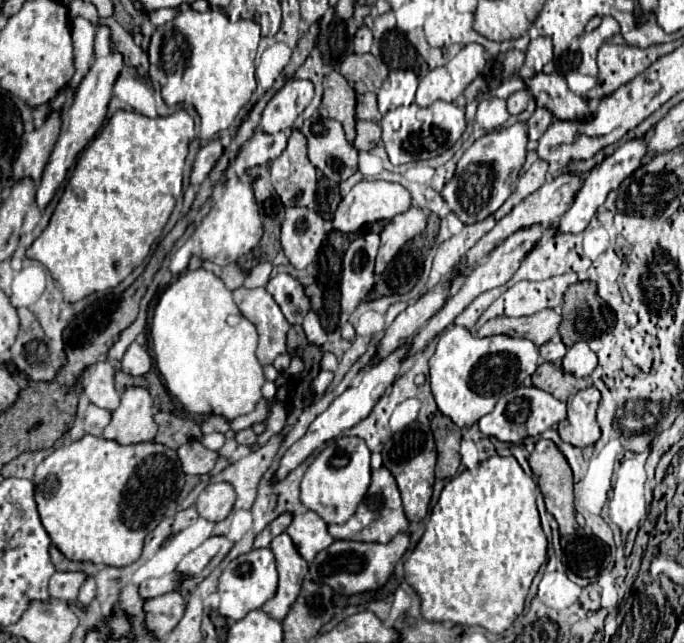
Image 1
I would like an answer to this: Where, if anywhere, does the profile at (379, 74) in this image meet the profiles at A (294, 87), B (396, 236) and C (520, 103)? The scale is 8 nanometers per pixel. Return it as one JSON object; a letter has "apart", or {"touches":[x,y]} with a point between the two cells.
{"A":"apart","B":"apart","C":"apart"}

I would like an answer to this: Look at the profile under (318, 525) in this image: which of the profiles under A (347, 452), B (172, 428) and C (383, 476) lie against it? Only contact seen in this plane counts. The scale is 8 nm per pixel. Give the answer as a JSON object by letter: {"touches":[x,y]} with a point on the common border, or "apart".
{"A":{"touches":[318,515]},"B":"apart","C":{"touches":[329,533]}}

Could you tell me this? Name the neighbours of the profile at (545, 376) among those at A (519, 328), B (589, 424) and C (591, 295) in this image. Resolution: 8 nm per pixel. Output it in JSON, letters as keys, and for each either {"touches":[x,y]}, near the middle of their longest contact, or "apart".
{"A":"apart","B":{"touches":[574,394]},"C":"apart"}

